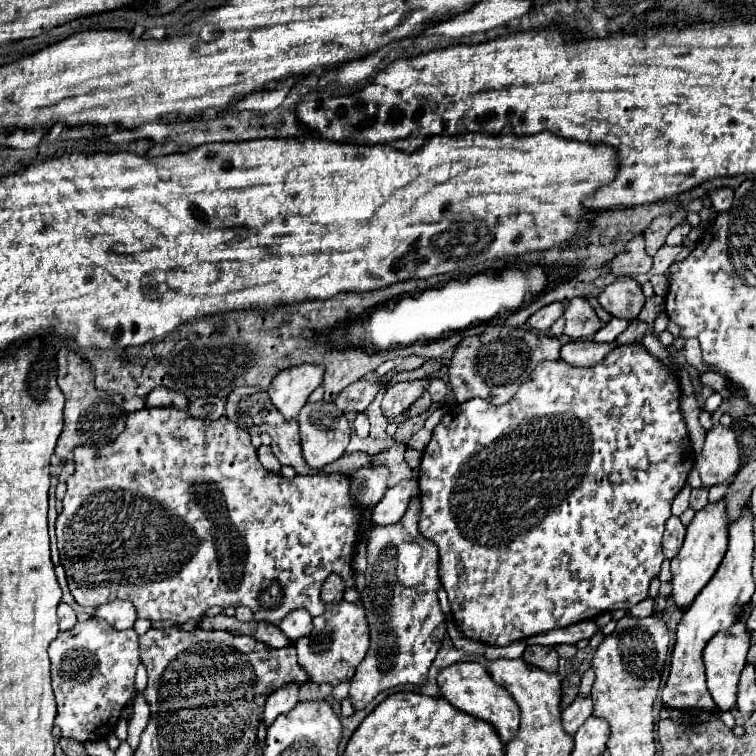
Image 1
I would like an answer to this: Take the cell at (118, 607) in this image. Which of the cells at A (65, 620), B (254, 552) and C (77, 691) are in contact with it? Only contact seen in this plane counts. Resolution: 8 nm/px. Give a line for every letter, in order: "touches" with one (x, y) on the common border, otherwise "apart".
A: apart
B: touches (122, 599)
C: touches (111, 624)

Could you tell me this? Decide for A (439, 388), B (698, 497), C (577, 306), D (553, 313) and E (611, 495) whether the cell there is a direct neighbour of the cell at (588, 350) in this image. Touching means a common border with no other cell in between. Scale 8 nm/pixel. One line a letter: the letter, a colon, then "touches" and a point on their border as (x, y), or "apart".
A: apart
B: apart
C: touches (581, 339)
D: apart
E: touches (587, 366)

